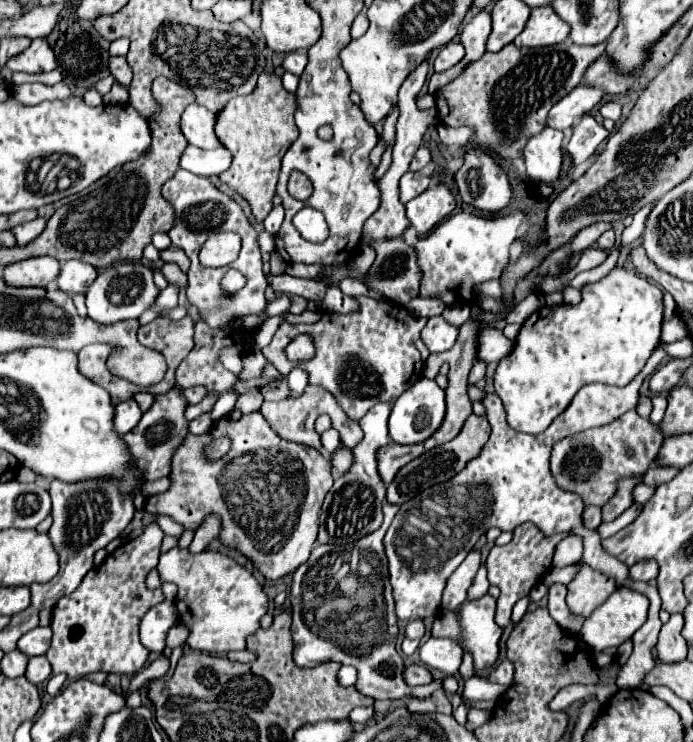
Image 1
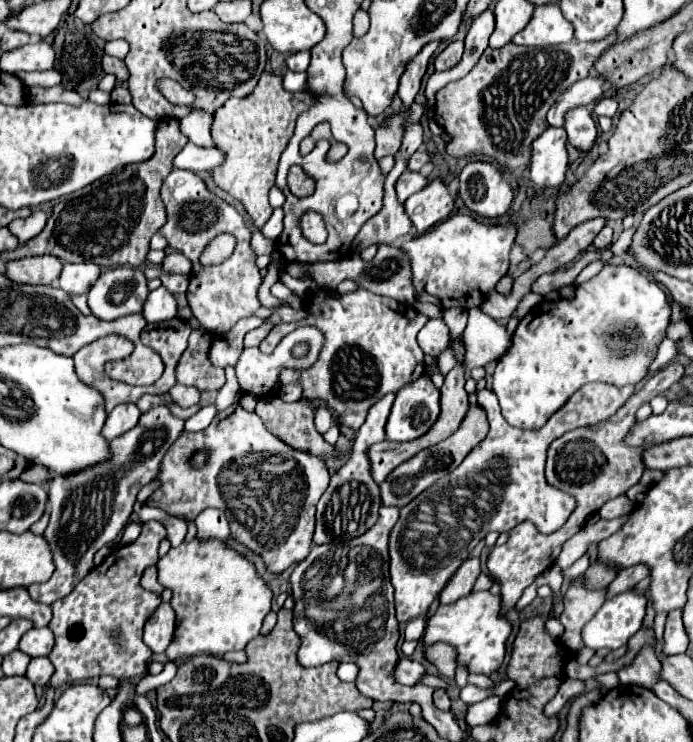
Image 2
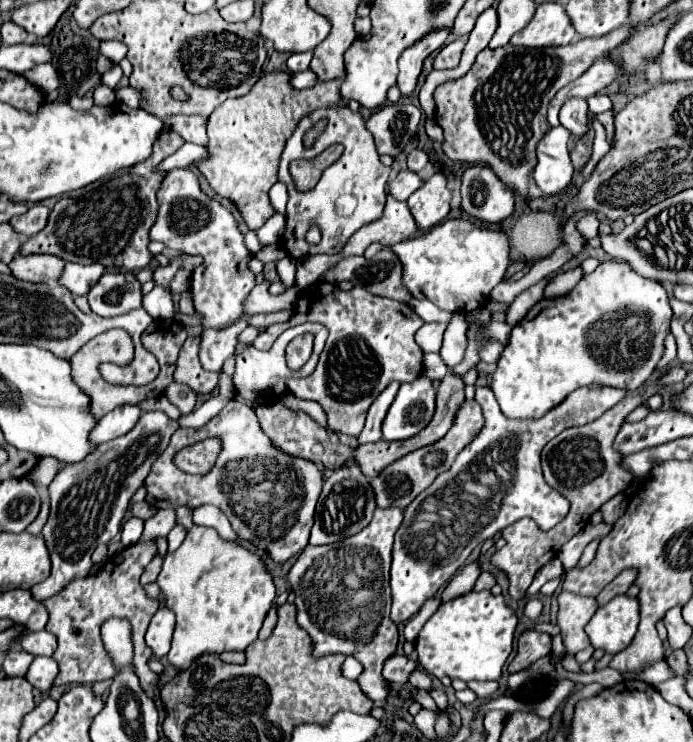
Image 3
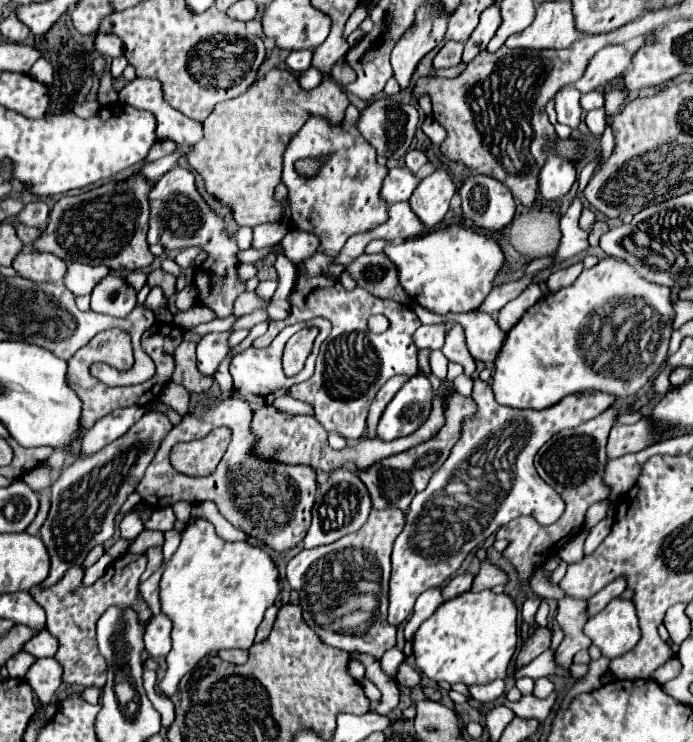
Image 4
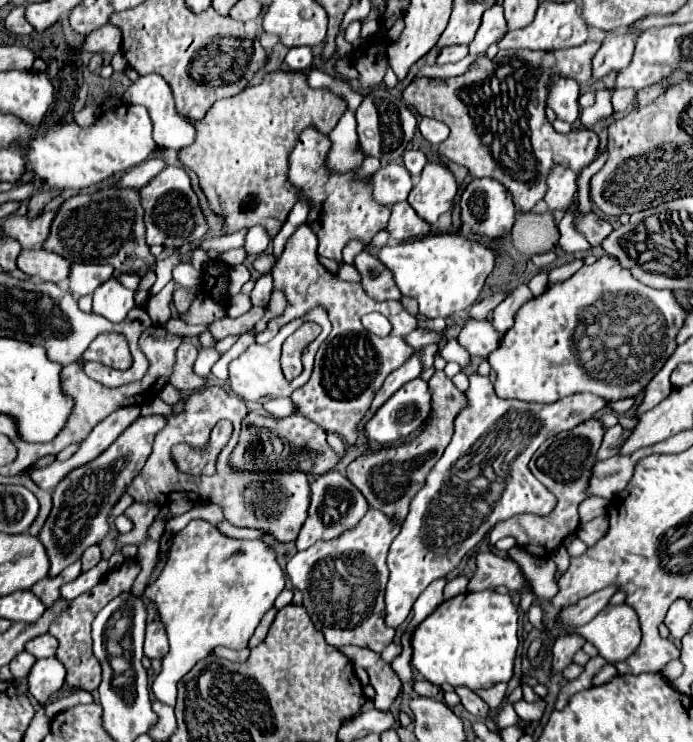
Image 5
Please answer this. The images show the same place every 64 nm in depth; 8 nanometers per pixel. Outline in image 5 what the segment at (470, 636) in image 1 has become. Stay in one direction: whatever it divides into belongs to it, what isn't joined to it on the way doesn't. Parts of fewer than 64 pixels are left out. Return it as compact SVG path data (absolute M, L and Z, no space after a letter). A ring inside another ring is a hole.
M484 590L484 592L464 592L464 594L458 594L446 602L442 602L416 630L414 630L414 636L412 636L412 666L432 684L452 684L452 686L468 686L470 690L478 690L478 688L490 688L498 682L508 682L512 678L512 668L514 668L514 658L516 658L516 648L519 646L519 639L516 636L518 632L518 612L516 612L516 606L512 602L512 598L508 594L498 594L494 590Z

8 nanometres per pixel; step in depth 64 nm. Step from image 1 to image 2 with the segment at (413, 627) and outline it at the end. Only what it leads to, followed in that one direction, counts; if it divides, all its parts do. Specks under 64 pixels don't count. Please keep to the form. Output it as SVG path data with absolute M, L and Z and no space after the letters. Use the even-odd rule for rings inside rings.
M414 618L408 622L406 626L406 640L420 640L422 634L424 634L424 626L426 626L426 620L424 618Z

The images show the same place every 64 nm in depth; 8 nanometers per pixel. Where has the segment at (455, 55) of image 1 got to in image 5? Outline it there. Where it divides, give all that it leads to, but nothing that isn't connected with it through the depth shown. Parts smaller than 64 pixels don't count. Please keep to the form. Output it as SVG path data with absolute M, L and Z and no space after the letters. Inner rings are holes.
M446 46L444 50L440 50L440 56L438 56L438 60L436 60L436 64L448 64L448 62L458 62L458 60L462 60L464 56L468 54L468 48L466 46Z

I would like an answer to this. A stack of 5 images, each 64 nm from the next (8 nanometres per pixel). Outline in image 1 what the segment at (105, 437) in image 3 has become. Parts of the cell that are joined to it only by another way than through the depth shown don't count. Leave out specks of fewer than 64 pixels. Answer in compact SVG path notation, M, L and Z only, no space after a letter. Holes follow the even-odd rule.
M130 398L130 400L124 400L116 406L116 418L114 418L114 426L120 434L126 434L130 432L132 428L136 428L136 424L140 422L142 418L142 410L140 406Z

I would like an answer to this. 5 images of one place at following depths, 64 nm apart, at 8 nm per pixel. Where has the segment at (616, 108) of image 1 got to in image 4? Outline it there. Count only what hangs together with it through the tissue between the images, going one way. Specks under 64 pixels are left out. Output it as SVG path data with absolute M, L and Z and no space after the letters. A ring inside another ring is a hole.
M594 90L594 92L584 94L580 102L582 102L582 108L584 108L584 110L594 110L594 108L602 108L606 100L604 100L604 94L602 94L602 92Z

